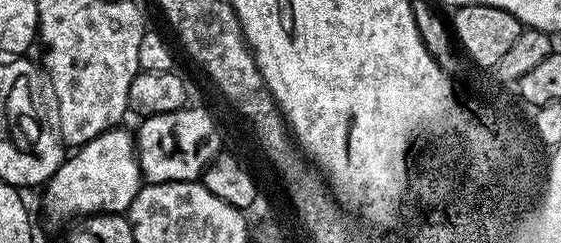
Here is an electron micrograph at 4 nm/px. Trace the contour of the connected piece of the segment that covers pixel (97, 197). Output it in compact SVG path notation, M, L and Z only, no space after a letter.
M124 128L107 130L102 132L94 140L90 140L85 146L79 147L73 156L65 157L64 163L54 172L54 176L48 179L43 187L44 210L56 222L64 222L67 218L79 219L89 214L124 214L130 208L134 196L138 196L142 185L140 165L136 159L136 139L131 133L127 134Z

